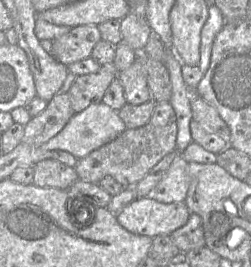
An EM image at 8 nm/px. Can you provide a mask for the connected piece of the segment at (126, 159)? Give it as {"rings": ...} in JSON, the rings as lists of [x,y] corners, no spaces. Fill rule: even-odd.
{"rings":[[[169,101],[156,102],[150,120],[143,126],[125,129],[118,137],[87,156],[78,159],[75,170],[78,179],[99,183],[105,176],[113,177],[126,187],[134,187],[164,156],[177,150],[177,122]]]}

